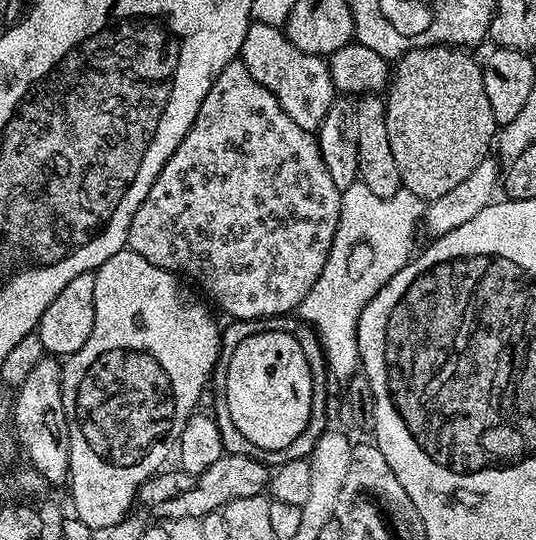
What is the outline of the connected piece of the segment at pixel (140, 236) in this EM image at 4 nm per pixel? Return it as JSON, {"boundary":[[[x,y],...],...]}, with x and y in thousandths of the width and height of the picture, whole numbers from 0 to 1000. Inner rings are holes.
{"boundary":[[[442,111],[414,126],[392,170],[384,170],[384,185],[377,185],[377,200],[369,200],[369,215],[362,215],[354,244],[347,244],[325,289],[310,296],[280,356],[272,356],[272,370],[265,370],[257,393],[250,393],[250,407],[239,424],[237,461],[280,481],[280,489],[313,500],[353,524],[368,522],[433,589],[507,589],[513,581],[537,581],[543,574],[547,580],[571,548],[571,541],[586,533],[586,519],[601,511],[601,496],[608,496],[608,481],[634,406],[636,357],[623,333],[616,333],[608,304],[601,304],[601,281],[591,250],[580,241],[556,237],[556,230],[549,230],[541,215],[534,215],[526,193],[519,193],[515,180],[496,163],[489,163],[489,156],[474,148],[474,141],[466,141],[455,115]]]}

